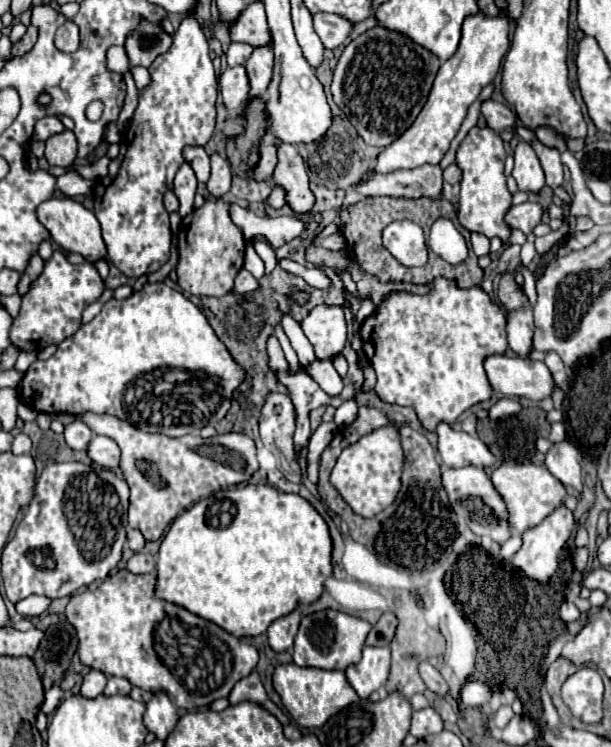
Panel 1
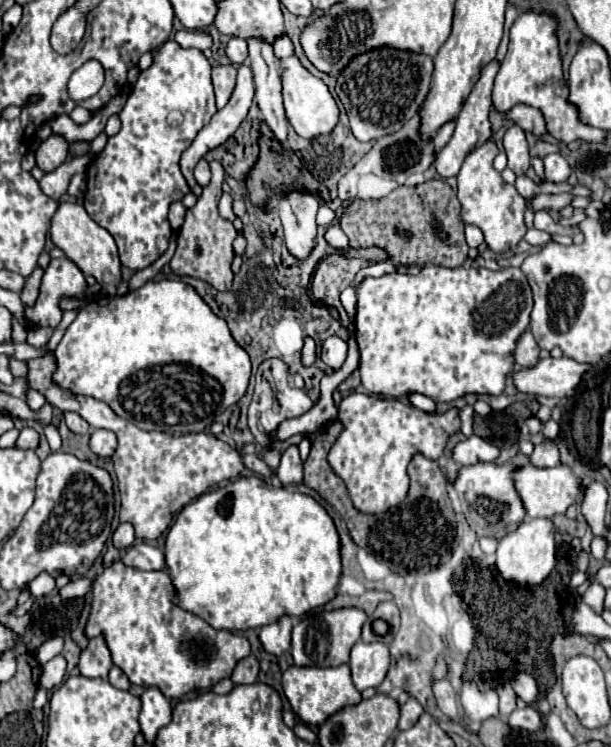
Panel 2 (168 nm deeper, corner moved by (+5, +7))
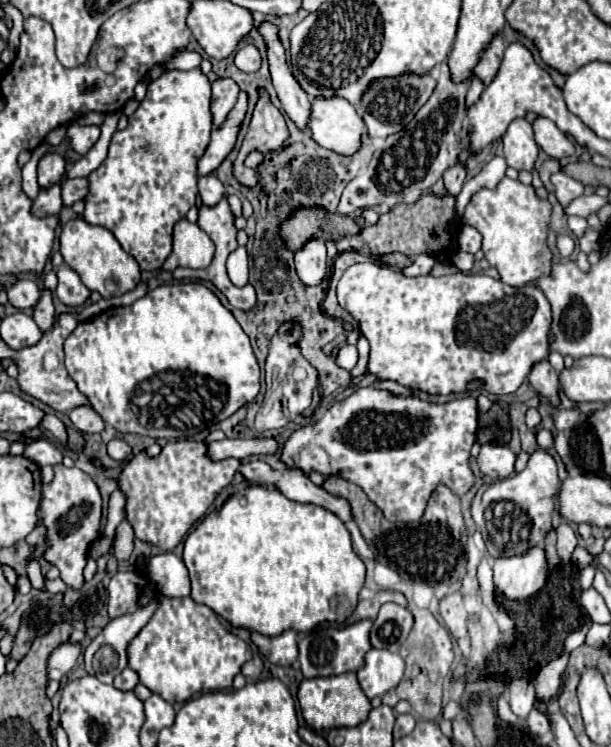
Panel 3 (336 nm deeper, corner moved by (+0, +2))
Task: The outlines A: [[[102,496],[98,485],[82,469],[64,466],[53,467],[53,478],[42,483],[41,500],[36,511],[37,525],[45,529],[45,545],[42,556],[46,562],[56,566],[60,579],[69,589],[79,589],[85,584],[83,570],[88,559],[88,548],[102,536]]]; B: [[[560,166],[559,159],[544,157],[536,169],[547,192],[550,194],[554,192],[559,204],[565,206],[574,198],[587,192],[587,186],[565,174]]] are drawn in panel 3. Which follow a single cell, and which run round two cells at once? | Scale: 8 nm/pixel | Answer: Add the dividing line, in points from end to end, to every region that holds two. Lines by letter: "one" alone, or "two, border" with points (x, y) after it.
A: one
B: two, border (561, 169), (554, 172), (550, 177), (555, 192)

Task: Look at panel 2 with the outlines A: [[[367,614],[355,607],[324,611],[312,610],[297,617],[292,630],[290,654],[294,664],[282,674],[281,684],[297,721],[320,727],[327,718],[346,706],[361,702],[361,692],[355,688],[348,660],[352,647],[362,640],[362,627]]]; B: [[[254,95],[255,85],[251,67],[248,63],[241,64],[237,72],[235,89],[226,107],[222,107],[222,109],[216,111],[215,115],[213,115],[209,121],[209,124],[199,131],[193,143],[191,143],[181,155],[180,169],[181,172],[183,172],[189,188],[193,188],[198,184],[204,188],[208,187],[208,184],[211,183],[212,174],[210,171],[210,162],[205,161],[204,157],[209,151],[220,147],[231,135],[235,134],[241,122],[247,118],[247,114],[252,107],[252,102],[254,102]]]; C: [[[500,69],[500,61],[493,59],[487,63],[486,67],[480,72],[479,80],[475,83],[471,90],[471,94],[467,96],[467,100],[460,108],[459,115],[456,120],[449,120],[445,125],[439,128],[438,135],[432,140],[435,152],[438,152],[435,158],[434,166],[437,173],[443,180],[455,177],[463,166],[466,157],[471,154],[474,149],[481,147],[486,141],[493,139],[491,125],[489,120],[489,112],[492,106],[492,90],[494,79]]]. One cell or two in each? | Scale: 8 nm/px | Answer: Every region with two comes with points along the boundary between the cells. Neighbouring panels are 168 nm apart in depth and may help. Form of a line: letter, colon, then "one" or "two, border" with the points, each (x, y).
A: two, border (293, 664), (298, 666), (324, 667), (336, 666), (342, 663), (347, 664)
B: two, border (203, 159), (193, 169), (193, 177), (198, 183)
C: two, border (456, 120), (450, 138), (438, 152)

